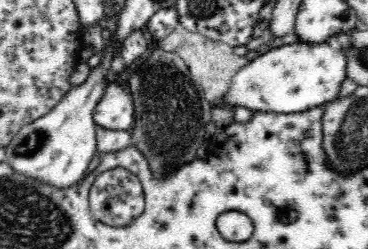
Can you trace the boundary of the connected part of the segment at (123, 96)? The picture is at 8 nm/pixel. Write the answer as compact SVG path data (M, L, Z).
M114 80L106 84L104 95L95 105L93 118L96 124L109 130L129 131L134 125L132 95L125 85Z

